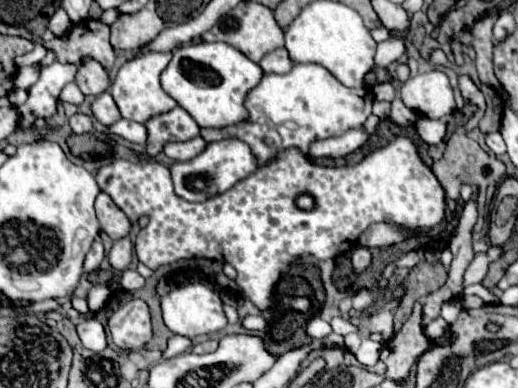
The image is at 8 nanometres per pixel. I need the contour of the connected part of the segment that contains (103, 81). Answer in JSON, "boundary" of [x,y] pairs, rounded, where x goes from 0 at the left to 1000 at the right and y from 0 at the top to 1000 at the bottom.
{"boundary":[[[160,149],[153,165],[153,180],[145,191],[145,216],[156,227],[160,242],[191,247],[195,237],[203,237],[210,227],[210,191],[187,155]]]}

